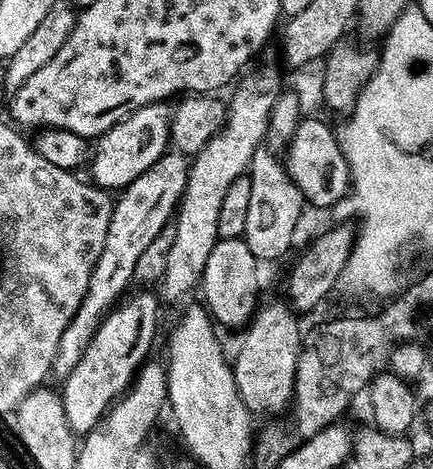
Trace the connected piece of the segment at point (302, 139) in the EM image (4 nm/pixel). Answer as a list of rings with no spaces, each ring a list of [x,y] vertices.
[[[308,117],[299,120],[296,131],[285,146],[286,173],[302,192],[302,200],[307,206],[330,209],[342,200],[343,204],[351,192],[350,168],[344,159],[344,151],[340,151],[337,132],[333,128],[329,129],[320,118]]]

